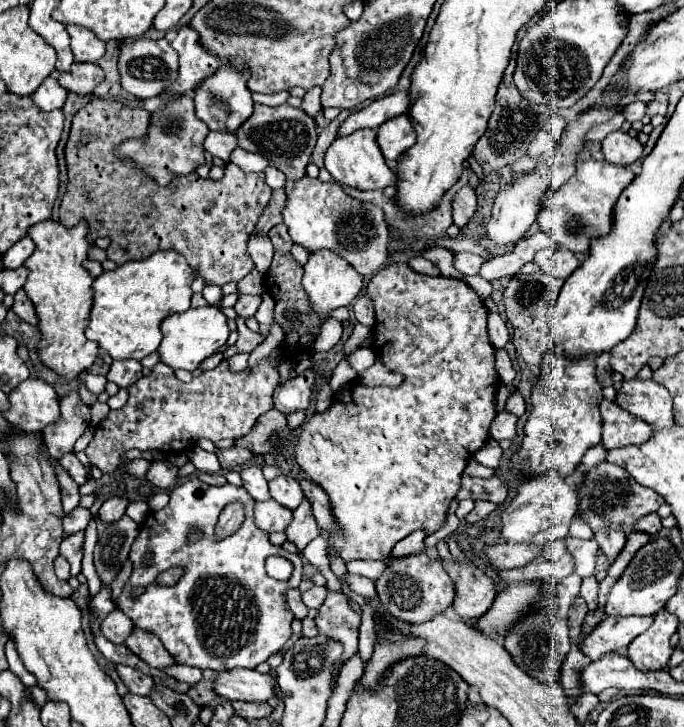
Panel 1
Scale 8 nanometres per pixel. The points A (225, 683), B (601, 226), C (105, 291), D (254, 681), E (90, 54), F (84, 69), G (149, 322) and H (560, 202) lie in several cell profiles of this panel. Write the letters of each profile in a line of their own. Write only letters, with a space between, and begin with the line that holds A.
A D
B H
C G
E
F

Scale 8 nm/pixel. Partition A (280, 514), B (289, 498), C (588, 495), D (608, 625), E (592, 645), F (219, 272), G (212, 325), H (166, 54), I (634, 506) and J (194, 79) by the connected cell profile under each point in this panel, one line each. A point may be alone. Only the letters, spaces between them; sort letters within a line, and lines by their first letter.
A
B
C I
D E
F
G
H
J

